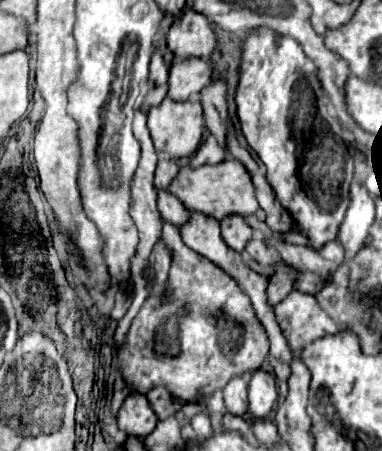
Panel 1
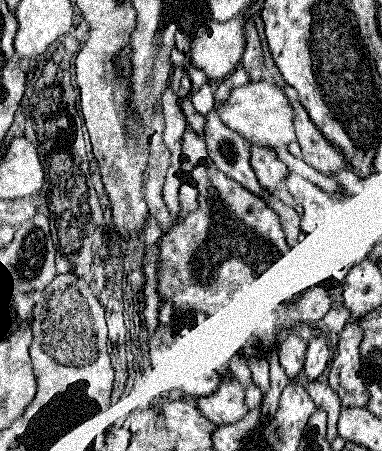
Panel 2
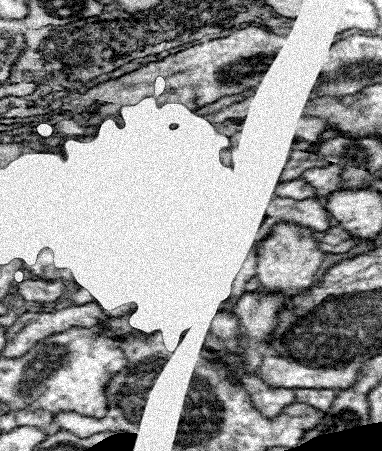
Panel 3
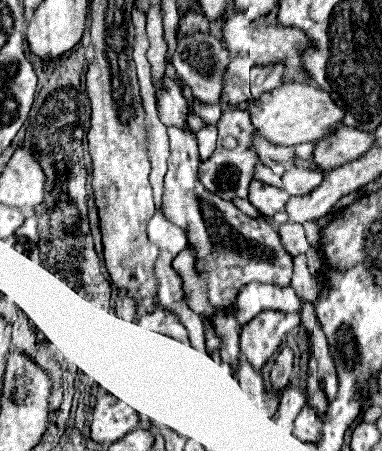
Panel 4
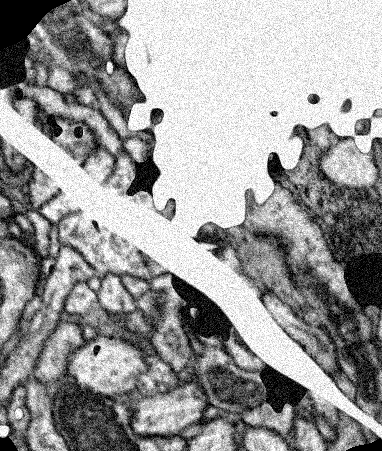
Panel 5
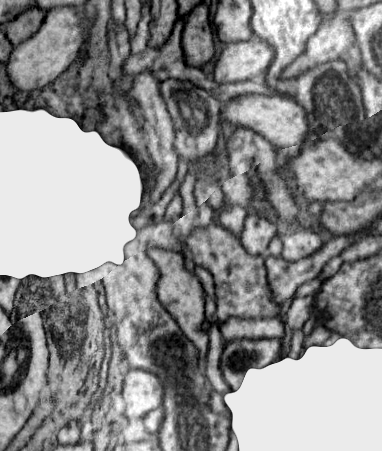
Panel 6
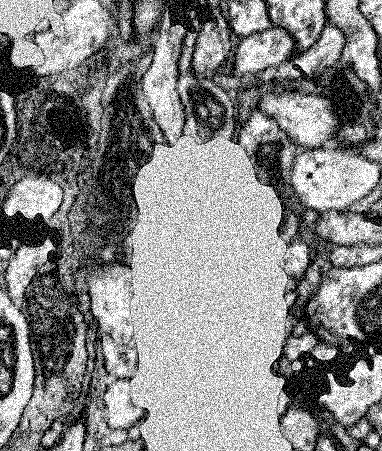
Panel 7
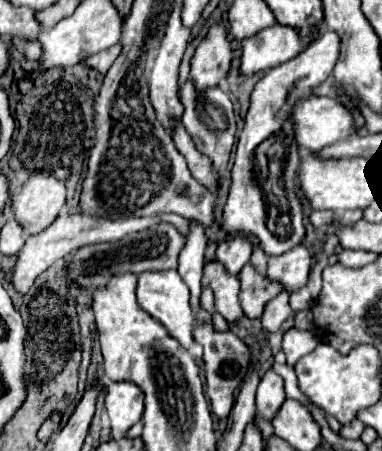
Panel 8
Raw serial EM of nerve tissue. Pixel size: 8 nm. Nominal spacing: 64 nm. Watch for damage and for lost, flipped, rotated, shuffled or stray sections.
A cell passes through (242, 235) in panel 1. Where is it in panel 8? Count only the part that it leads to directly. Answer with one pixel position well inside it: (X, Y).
(236, 253)

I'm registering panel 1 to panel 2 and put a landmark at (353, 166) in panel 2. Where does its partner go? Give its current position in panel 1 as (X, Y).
(317, 230)

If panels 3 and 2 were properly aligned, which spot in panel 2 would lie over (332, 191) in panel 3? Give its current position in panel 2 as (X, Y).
(210, 72)

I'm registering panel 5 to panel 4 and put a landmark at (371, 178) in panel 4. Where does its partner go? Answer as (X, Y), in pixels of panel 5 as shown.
(27, 335)

